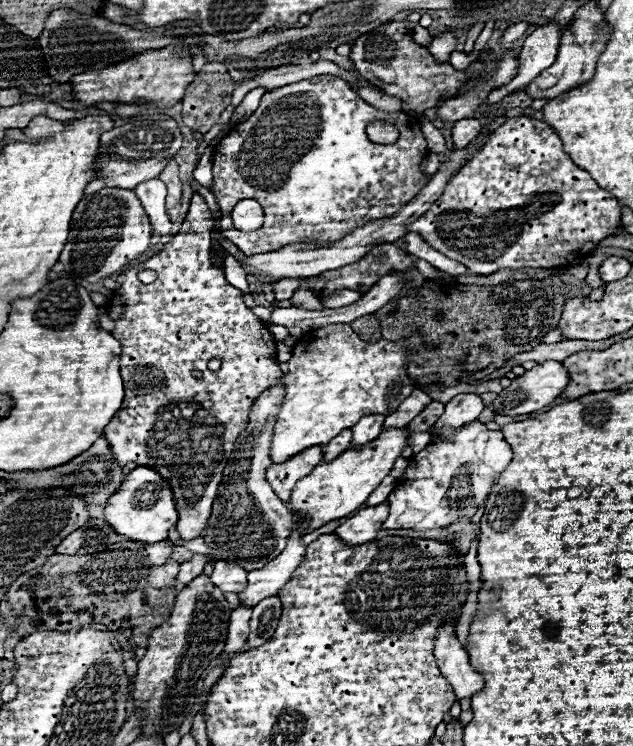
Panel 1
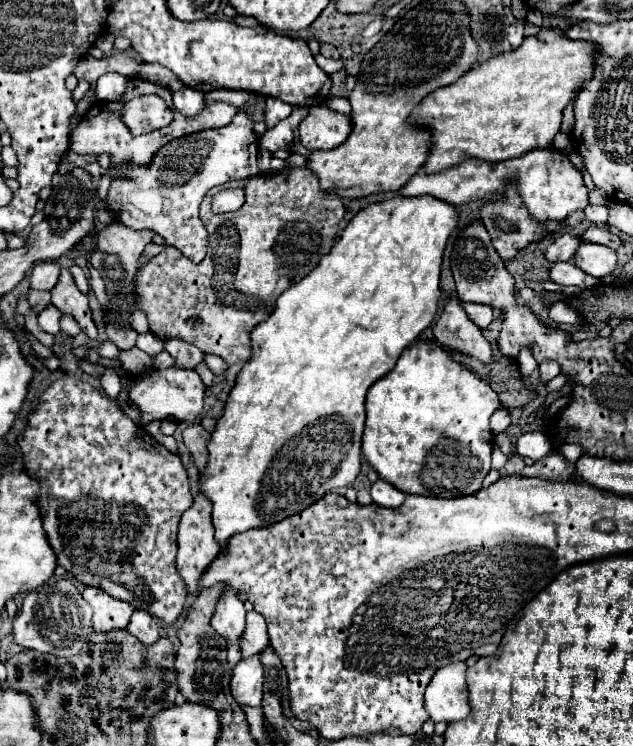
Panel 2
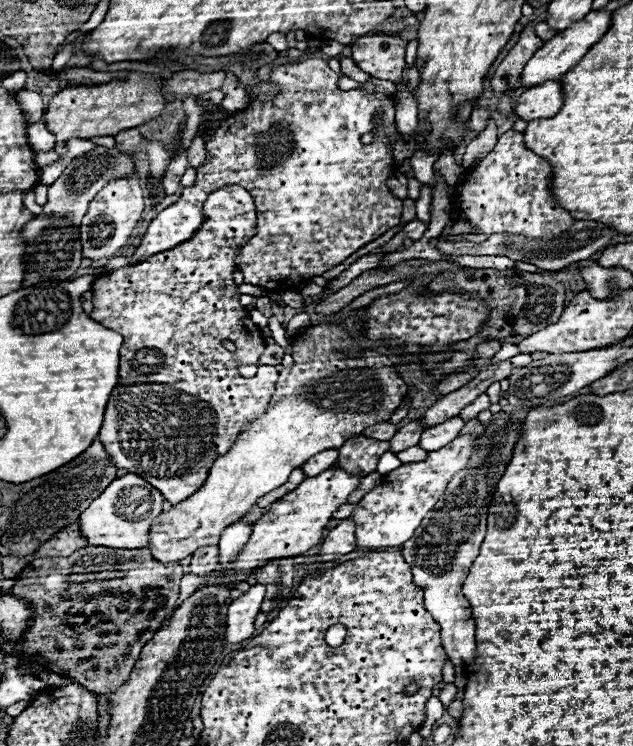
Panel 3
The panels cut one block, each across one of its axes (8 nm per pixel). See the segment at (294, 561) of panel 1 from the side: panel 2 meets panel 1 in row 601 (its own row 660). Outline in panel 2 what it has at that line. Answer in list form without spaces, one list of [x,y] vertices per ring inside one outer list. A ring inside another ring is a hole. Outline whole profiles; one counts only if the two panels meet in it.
[[[260,654],[242,658],[236,664],[230,680],[232,696],[240,706],[260,706],[264,694],[262,682],[264,682],[264,666],[260,662]]]

